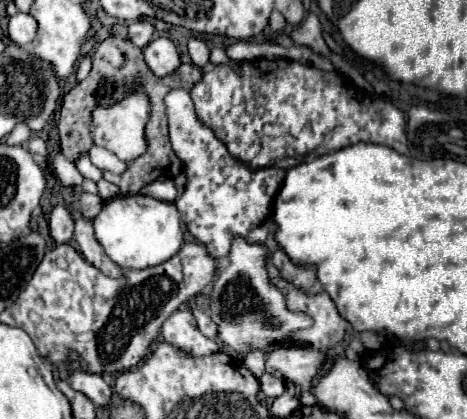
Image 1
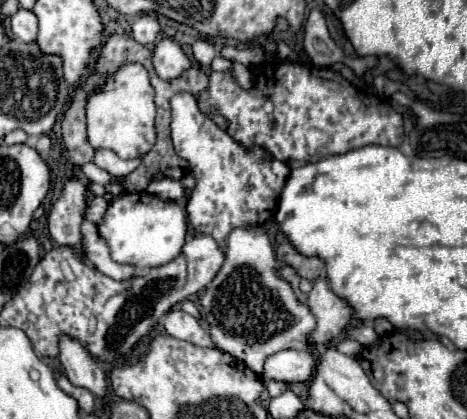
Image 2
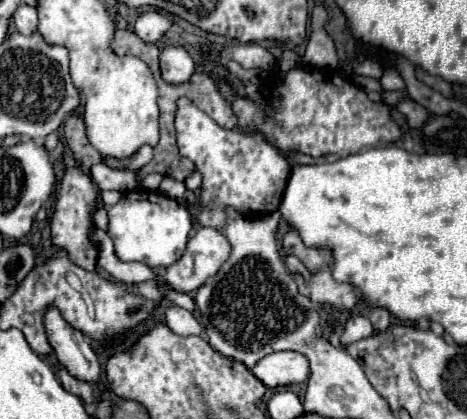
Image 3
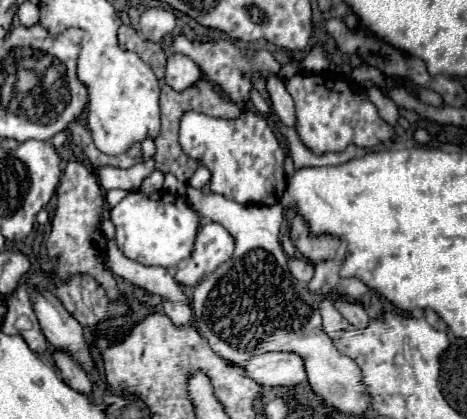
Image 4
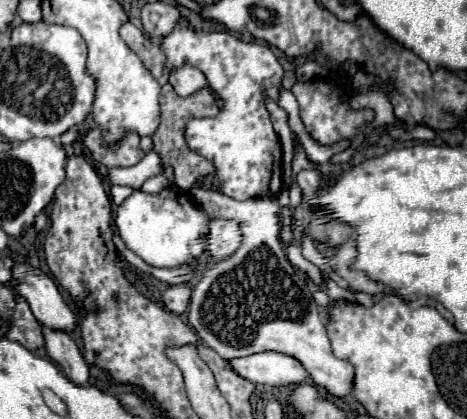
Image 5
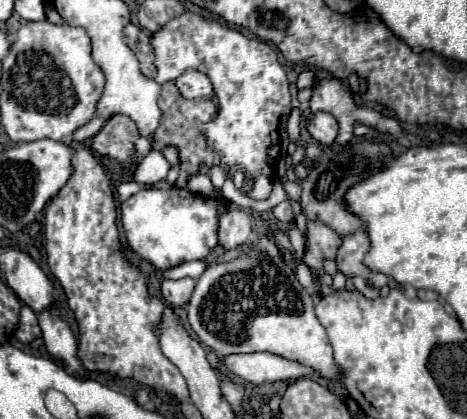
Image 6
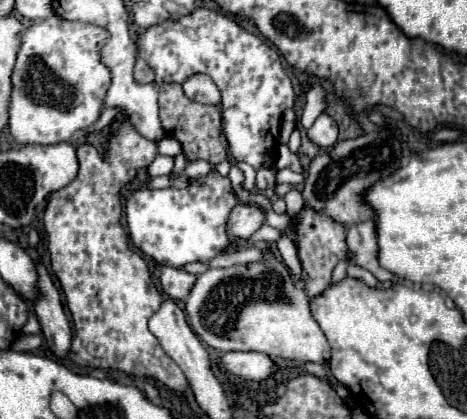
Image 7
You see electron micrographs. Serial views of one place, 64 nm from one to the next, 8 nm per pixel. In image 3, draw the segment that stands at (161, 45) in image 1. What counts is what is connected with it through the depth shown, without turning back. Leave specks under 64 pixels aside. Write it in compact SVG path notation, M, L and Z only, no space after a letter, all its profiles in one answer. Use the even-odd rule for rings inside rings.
M170 46L162 50L160 56L160 68L162 68L162 78L168 84L184 84L192 78L194 74L194 60L182 46Z

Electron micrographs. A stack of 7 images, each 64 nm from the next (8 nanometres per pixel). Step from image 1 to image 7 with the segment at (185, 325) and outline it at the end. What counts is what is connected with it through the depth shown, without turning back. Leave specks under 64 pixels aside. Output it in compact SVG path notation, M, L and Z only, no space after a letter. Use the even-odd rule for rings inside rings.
M162 266L162 288L168 294L168 298L172 300L182 300L188 296L190 288L196 282L196 276L182 270L182 268L170 268L170 266Z

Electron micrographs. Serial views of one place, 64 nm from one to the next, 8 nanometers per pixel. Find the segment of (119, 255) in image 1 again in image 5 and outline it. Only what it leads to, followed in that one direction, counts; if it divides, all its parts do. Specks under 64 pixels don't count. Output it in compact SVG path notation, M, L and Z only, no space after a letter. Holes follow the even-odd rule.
M164 188L158 194L136 190L116 210L116 226L124 244L146 264L156 268L176 268L198 260L206 250L210 216L196 204L188 192Z

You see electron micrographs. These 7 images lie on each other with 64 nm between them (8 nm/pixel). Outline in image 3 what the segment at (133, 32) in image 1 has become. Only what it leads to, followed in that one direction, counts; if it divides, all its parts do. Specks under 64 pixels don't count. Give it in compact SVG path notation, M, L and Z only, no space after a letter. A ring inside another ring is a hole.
M144 12L136 20L134 32L144 40L144 42L158 42L172 26L172 20L166 18L162 12Z

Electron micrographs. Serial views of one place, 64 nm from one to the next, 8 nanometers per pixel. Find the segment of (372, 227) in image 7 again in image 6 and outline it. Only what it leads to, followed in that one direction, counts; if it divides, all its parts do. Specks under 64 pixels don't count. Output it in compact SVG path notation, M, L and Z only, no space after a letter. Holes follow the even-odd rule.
M356 230L354 234L344 236L340 252L336 256L336 266L338 270L342 270L346 276L362 276L374 282L376 288L382 288L384 284L388 284L388 276L380 274L380 272L372 272L366 264L364 264L364 256L370 250L370 238L368 232Z

